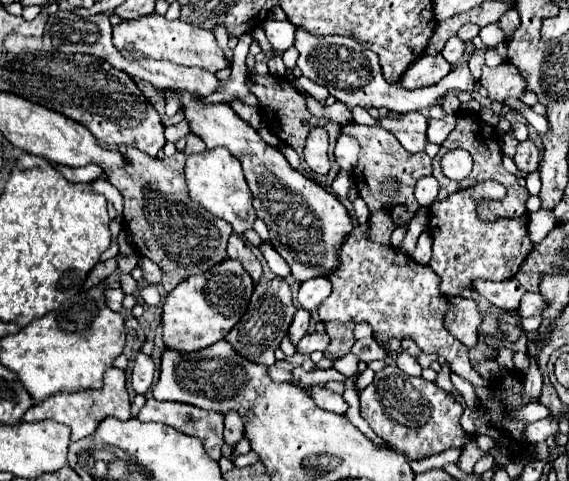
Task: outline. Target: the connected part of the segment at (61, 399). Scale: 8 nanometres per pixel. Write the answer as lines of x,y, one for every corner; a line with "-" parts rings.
116,367
108,369
108,373
104,373
104,385
98,391
54,393
52,397
48,397
42,403
28,409
28,413
24,413
24,417
22,417
22,421
54,419
72,429
72,441
80,441
80,439
92,435
104,417
116,417
122,421
130,419
130,399
128,399
128,391
126,391
126,375
122,369
116,369

